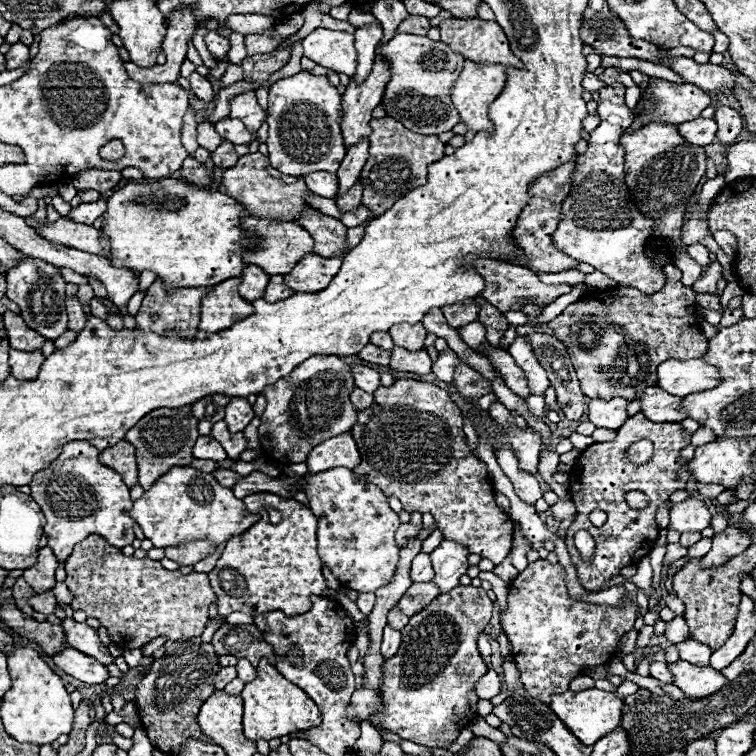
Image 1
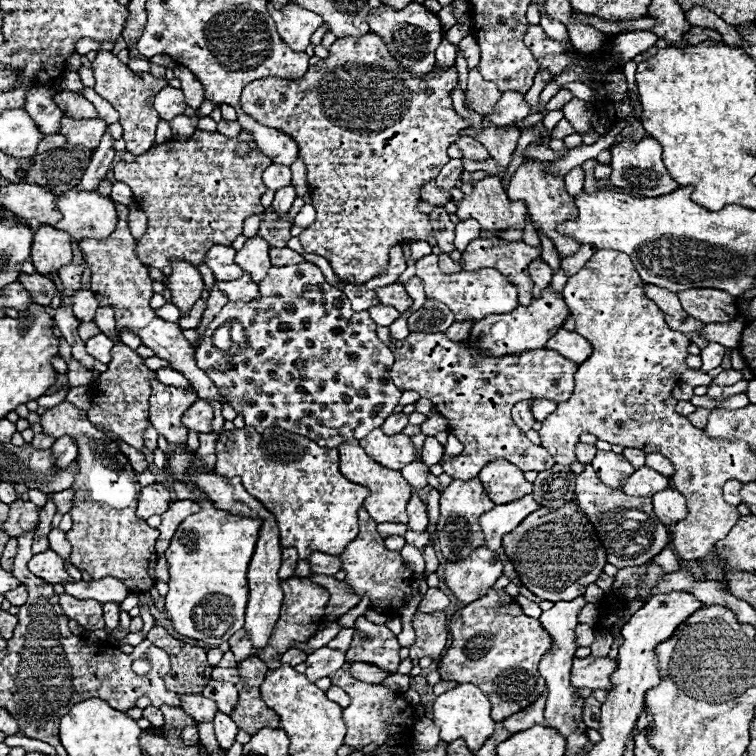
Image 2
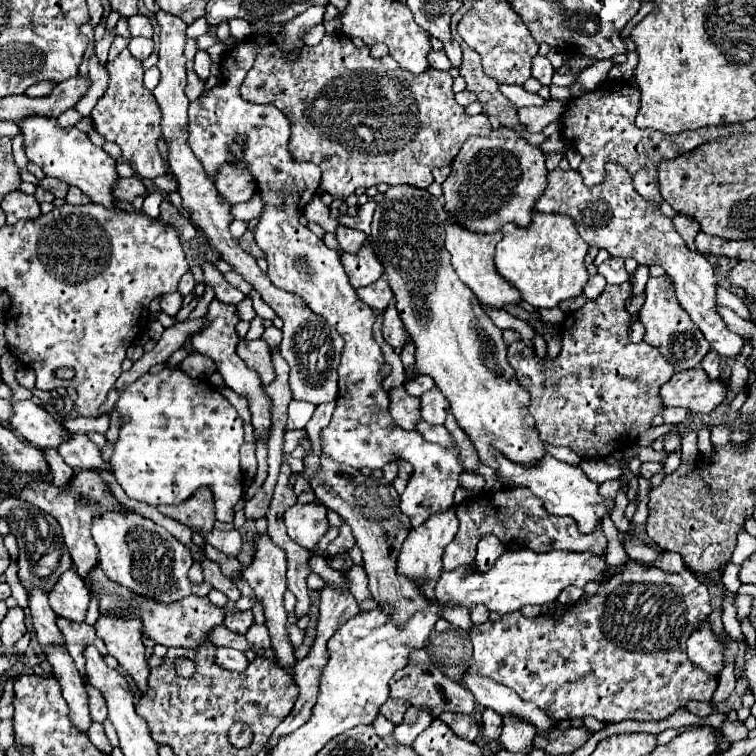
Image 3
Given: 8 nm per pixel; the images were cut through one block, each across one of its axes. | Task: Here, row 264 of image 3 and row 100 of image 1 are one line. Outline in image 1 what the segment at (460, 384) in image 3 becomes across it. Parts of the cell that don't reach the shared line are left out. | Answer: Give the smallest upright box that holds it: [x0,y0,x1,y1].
[382,34,464,136]

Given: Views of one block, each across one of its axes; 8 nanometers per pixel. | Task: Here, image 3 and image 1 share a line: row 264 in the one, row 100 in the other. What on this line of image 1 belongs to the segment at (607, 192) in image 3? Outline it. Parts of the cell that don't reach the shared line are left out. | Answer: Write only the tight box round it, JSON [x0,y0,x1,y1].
[634,78,710,124]

